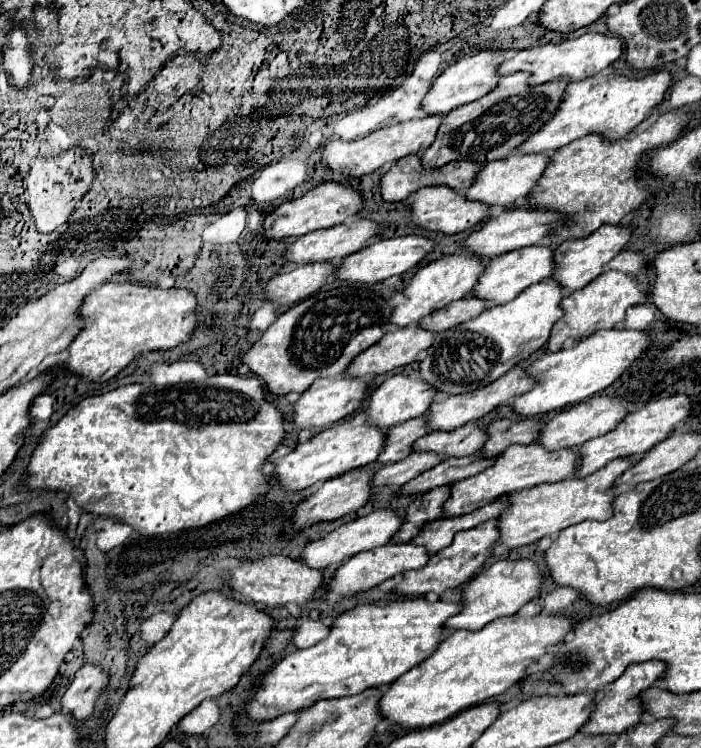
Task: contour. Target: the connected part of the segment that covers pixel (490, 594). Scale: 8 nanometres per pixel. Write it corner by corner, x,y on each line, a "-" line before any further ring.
529,559
497,561
495,565
491,565
487,569
487,575
485,575
485,571
481,571
469,583
465,583
463,595
461,595
463,609
457,615
453,615
451,619
447,619
447,623
443,627
479,631
481,627
485,627
487,623
499,619
499,617
515,615
519,611
519,607
523,607
527,601
531,601
539,593
539,585
541,585
541,573
533,561
529,561

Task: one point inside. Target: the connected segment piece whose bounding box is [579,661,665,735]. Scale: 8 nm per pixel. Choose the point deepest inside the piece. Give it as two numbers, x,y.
617,707

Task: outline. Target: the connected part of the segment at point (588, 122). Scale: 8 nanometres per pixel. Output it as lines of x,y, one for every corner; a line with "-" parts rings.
665,69
647,71
641,79
611,75
593,75
583,81
571,81
563,93
557,113
535,133
531,133
517,149
521,153
549,153
589,133
601,135
605,141
623,139
635,125
639,125
653,109
659,109
665,91
671,87
671,73

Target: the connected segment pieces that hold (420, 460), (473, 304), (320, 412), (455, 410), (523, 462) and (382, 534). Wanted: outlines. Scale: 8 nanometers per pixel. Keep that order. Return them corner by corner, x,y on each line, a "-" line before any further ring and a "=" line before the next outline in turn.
409,455
399,463
391,463
387,467
381,467
373,477
371,477
371,487
379,489
385,485
391,487
401,487
405,483
409,483
411,479
415,479
417,475
421,475
423,471
435,467
437,463
441,463
439,455
=
463,297
463,299
443,307
443,311
435,311
435,315
427,315
427,319
421,319
417,325
421,329
439,333
439,331
451,329
451,327
455,327
455,325
459,325
467,319
473,319
475,315
479,315
487,307
489,307
489,303
483,301
483,299
=
335,375
335,377
327,377
327,379
317,379
305,393
301,393
301,397
297,399
297,403
293,405
293,423
295,429
327,429
331,425
335,425
337,421
349,417
351,413
355,413
361,405
363,399
367,397
367,383
363,379
351,379
349,375
=
521,363
519,367
515,367
515,371
509,371
507,375
503,375
503,379
497,379
495,383
491,383
479,391
471,391
467,395
449,395
445,399
433,401
429,411
427,411
427,417
425,417
429,431
455,431
455,429
463,427
465,423
471,423
471,421
477,421
479,417
485,417
497,405
507,403
509,399
525,393
527,389
531,389
531,383
533,383
533,379
527,377
525,367
527,367
527,363
=
539,443
531,445
509,445
491,467
481,471
479,475
473,475
465,481
459,481
451,485
449,499
443,503
443,517
459,517
475,511
475,503
491,503
497,501
499,497
511,493
511,491
521,491
521,489
531,489
541,483
557,483
561,479
569,479
575,475
579,455
573,453
571,449
563,451
543,451
=
385,509
385,511
375,511
367,517
361,517
361,519
355,519
355,521
349,521
345,525
341,525
339,529
331,531
327,537
319,539
319,541
313,541
309,543
303,553
301,553
301,561
311,567
311,569
325,569
329,565
339,565
343,563
343,559
347,557
353,557
361,551
371,551
375,547
381,547
381,545
387,545
391,535
395,535
395,531
399,529
399,523
403,523
403,517
399,513
395,513
393,509

